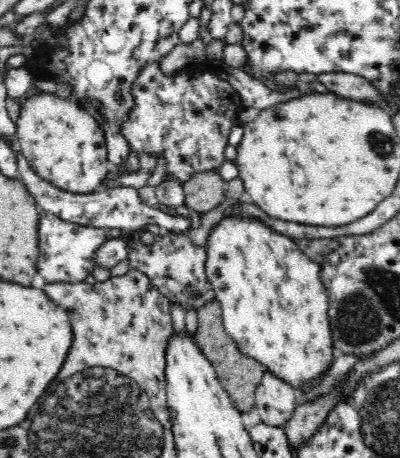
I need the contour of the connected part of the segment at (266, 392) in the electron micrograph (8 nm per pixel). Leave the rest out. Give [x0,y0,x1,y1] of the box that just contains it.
[254,370,300,427]

